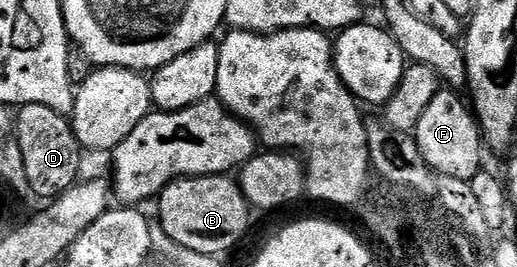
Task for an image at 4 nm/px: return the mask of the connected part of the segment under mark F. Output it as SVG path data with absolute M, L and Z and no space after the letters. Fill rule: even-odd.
M441 88L430 100L426 112L422 112L422 120L418 120L414 137L420 154L428 169L440 178L453 178L471 183L472 178L485 165L484 154L486 147L480 132L480 123L469 103L459 98L457 91L452 88Z

